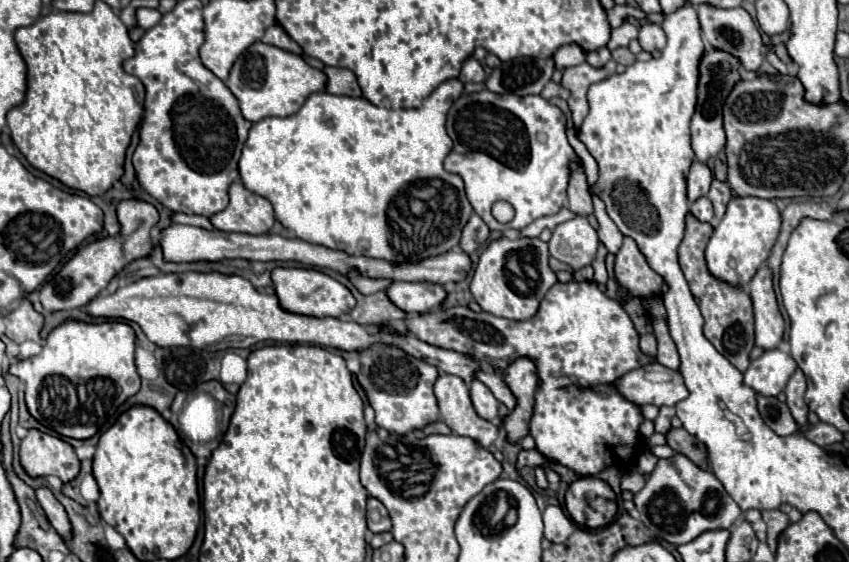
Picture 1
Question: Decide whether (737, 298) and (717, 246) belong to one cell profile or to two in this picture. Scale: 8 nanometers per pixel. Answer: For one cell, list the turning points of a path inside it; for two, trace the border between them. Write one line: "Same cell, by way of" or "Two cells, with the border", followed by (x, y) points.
Two cells, with the border (714, 223), (715, 229), (705, 250), (705, 260), (710, 273), (714, 277), (726, 281), (726, 283), (747, 288)

